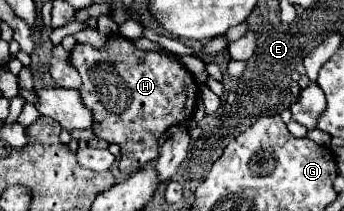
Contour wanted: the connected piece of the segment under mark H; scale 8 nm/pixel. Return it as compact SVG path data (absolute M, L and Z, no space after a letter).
M111 35L109 43L97 49L97 67L93 67L93 47L75 45L71 63L83 77L79 89L81 101L93 113L93 133L107 143L121 147L119 171L135 173L157 157L157 141L171 127L187 123L197 105L199 85L177 55L163 51L141 51L129 39Z

